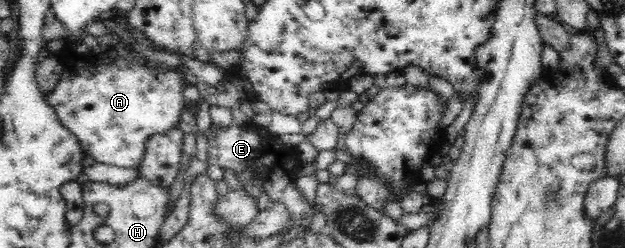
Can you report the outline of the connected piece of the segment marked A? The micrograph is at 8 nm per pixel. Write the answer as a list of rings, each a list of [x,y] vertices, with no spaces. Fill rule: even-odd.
[[[111,31],[111,34],[104,34],[102,36],[93,36],[93,35],[85,35],[77,45],[72,45],[72,43],[68,43],[68,45],[64,45],[59,52],[54,55],[61,60],[63,63],[63,73],[57,86],[54,88],[54,91],[51,94],[44,94],[44,99],[47,100],[57,113],[59,121],[64,127],[67,127],[69,131],[79,139],[82,151],[84,152],[85,157],[91,157],[97,163],[105,163],[107,165],[115,165],[116,167],[123,168],[135,168],[139,167],[139,163],[143,161],[143,155],[145,153],[145,143],[147,143],[147,139],[151,137],[151,135],[155,135],[158,133],[163,133],[167,131],[171,131],[171,129],[177,129],[179,127],[179,117],[181,117],[181,113],[183,113],[183,109],[185,109],[185,98],[183,98],[183,89],[185,89],[185,79],[190,78],[185,73],[181,72],[178,68],[168,67],[163,70],[159,70],[159,68],[153,68],[153,66],[148,66],[146,64],[147,58],[145,56],[136,56],[135,52],[127,46],[127,44],[123,44],[121,40],[118,38],[117,34]]]

